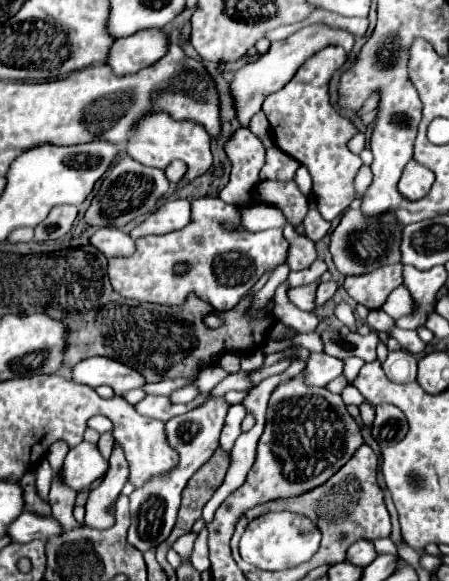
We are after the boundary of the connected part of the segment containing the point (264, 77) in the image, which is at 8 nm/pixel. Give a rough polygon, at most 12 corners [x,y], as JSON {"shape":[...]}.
{"shape":[[307,25],[241,67],[231,83],[243,127],[267,95],[327,45],[351,51],[355,35]]}

